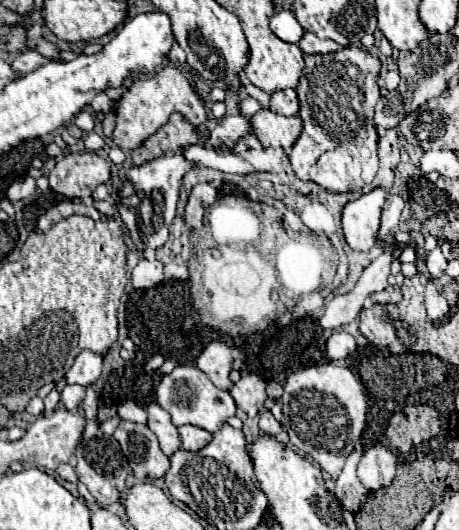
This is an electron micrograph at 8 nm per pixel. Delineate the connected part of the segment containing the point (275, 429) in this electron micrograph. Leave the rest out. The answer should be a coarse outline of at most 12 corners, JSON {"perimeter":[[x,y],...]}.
{"perimeter":[[265,411],[259,419],[261,433],[275,437],[281,431],[279,421]]}

